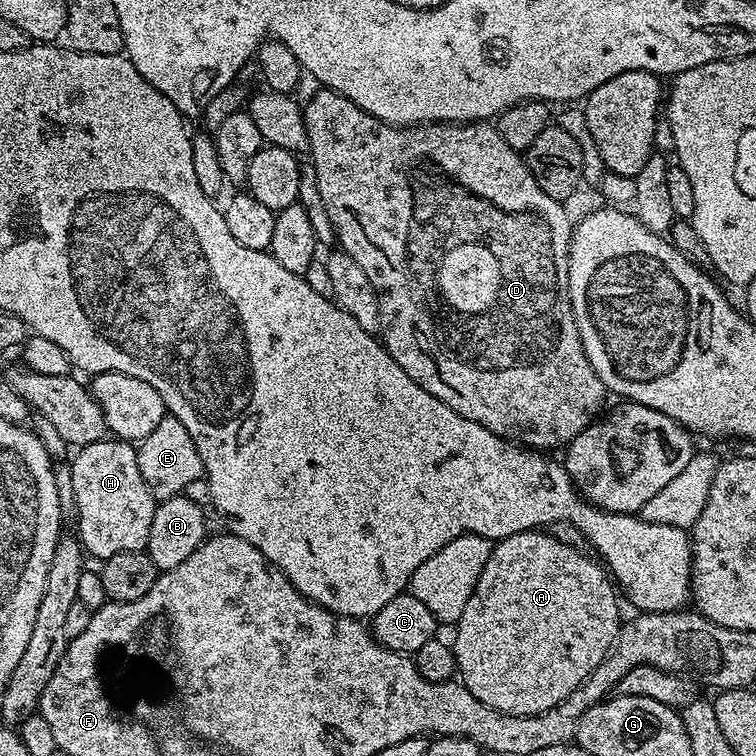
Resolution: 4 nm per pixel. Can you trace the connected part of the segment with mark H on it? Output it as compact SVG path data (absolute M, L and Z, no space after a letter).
M105 438L87 444L75 455L71 457L72 496L80 519L78 539L85 553L103 562L114 554L145 551L157 501L138 470L136 448L126 440Z

